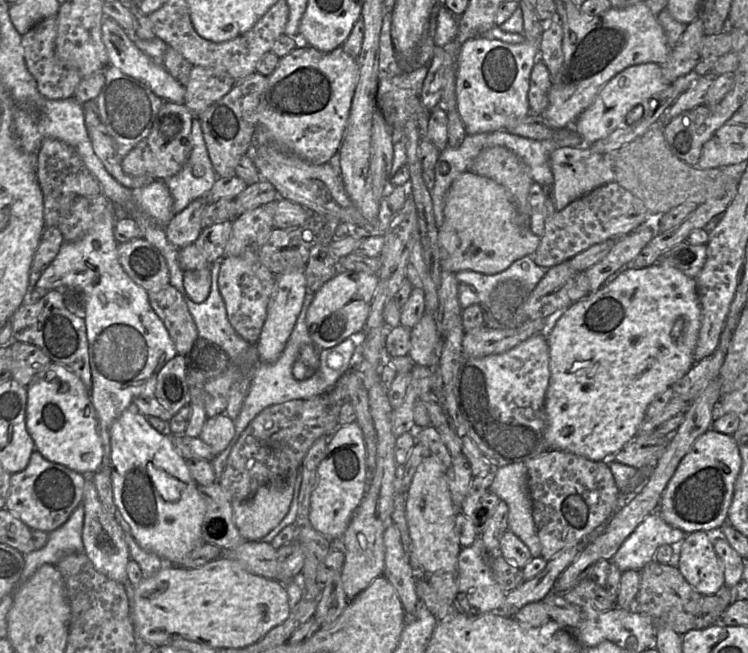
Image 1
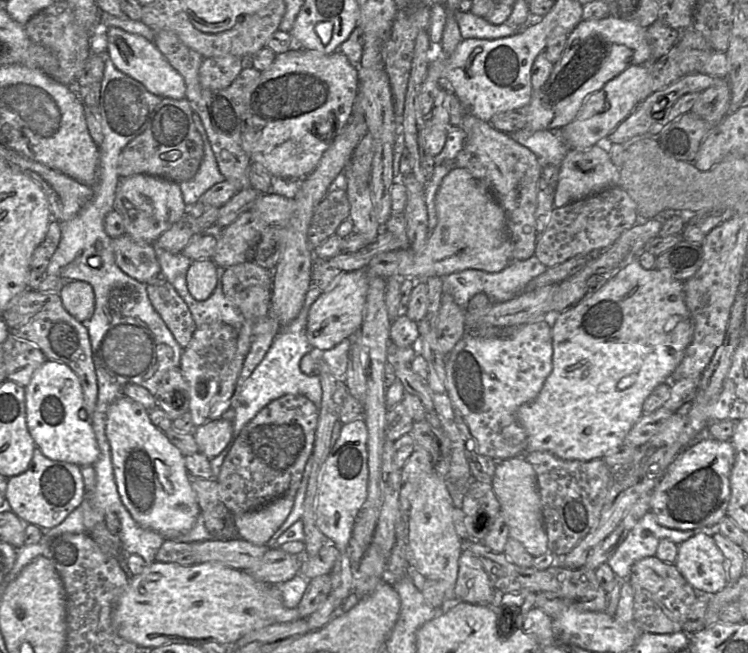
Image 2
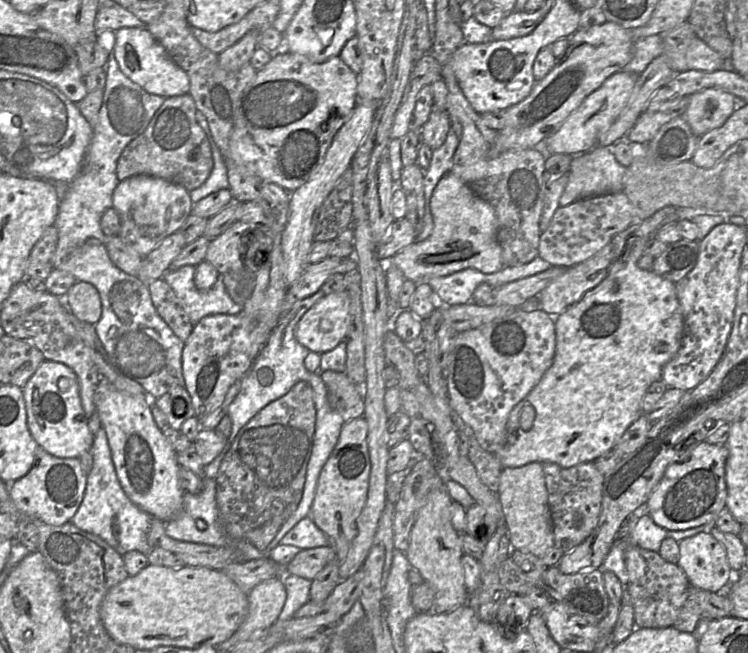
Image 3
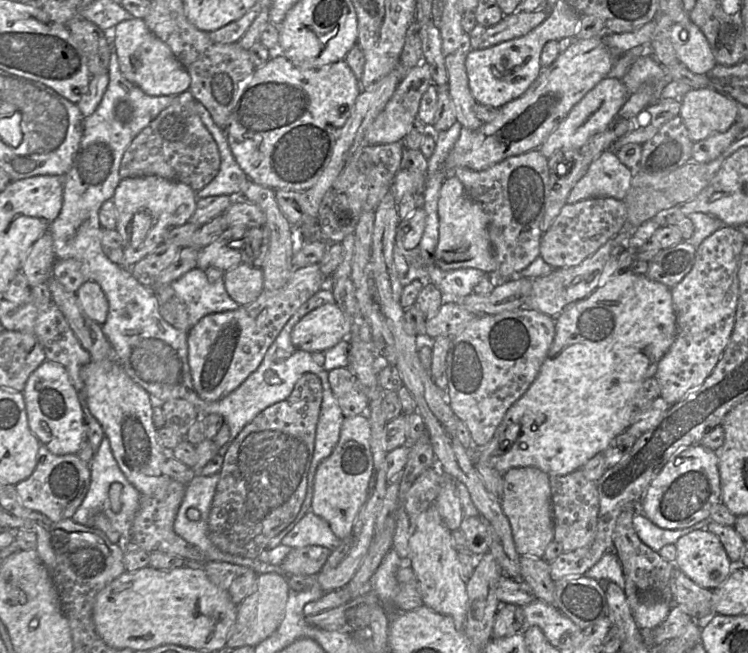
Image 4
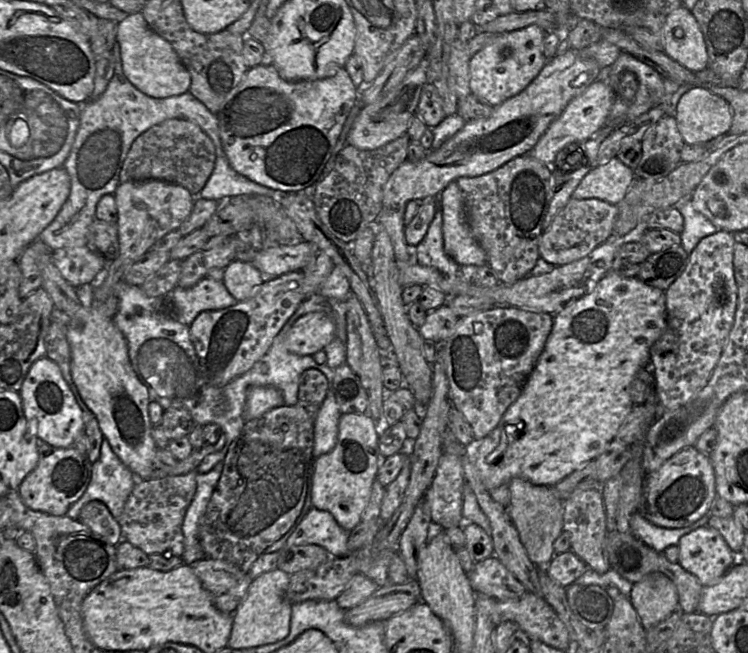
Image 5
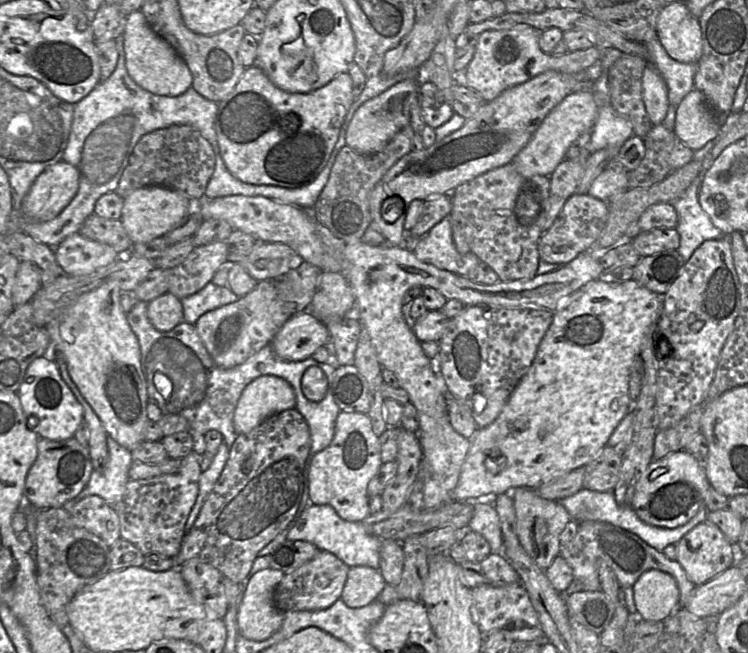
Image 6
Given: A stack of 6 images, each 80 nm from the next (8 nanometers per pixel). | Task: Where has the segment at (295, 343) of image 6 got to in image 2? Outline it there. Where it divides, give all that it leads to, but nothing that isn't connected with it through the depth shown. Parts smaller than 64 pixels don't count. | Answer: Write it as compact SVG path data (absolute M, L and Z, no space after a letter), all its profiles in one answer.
M366 270L344 272L332 287L322 291L313 302L307 315L306 335L314 350L330 350L359 332L363 322L368 282Z

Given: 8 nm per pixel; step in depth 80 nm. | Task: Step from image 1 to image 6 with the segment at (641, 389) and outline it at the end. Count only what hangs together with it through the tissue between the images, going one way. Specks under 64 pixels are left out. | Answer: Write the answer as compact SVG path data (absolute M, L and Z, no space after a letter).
M605 277L593 280L561 302L558 310L553 312L553 321L541 340L536 356L527 373L521 378L514 391L496 420L484 428L477 428L470 440L470 447L462 466L458 484L452 497L456 501L465 501L469 498L488 500L502 493L510 493L517 487L537 489L550 483L570 471L585 466L594 460L602 449L608 445L608 440L620 421L629 411L634 411L629 396L629 380L631 367L636 357L640 355L644 338L652 326L656 326L662 313L662 297L635 280L612 282Z

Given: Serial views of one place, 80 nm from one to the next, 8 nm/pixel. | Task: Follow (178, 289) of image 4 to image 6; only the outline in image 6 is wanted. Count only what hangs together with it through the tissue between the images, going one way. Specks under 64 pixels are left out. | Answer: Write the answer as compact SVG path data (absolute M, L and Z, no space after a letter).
M208 283L197 293L181 299L184 322L195 326L205 313L232 304L239 299L227 286Z

